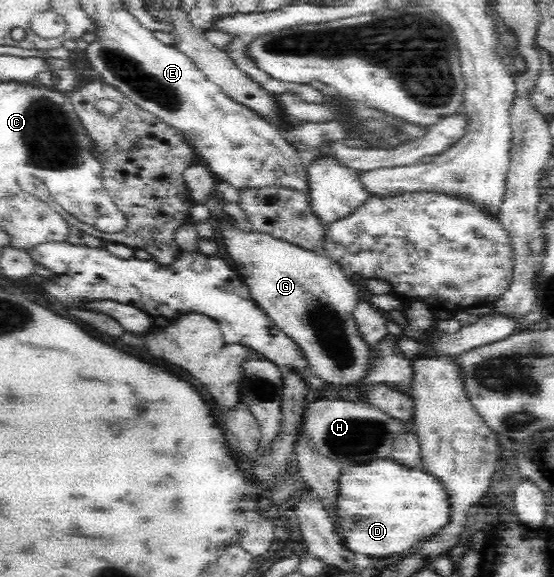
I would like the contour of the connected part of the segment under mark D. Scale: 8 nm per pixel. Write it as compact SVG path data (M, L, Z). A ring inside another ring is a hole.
M389 458L339 469L331 503L322 505L322 499L317 497L317 500L329 516L333 534L337 534L343 548L370 558L407 552L427 535L441 530L449 519L447 496L441 484L423 470L399 466Z

